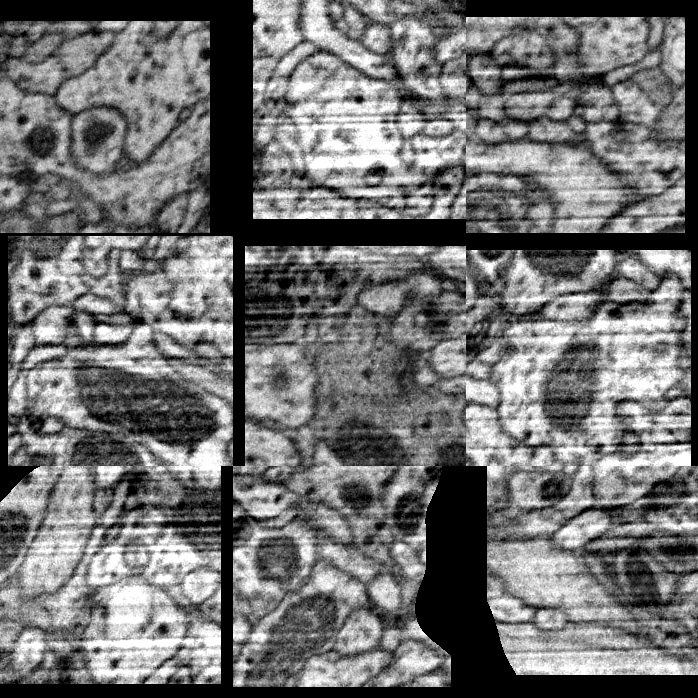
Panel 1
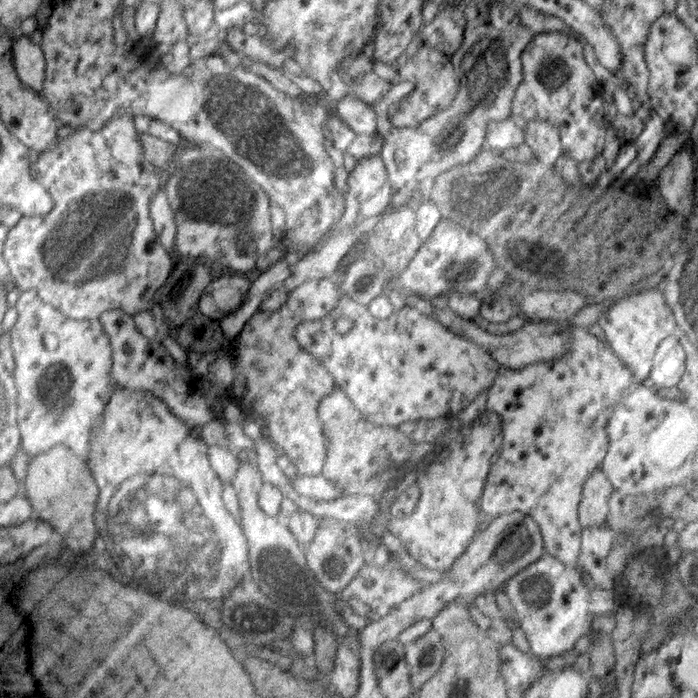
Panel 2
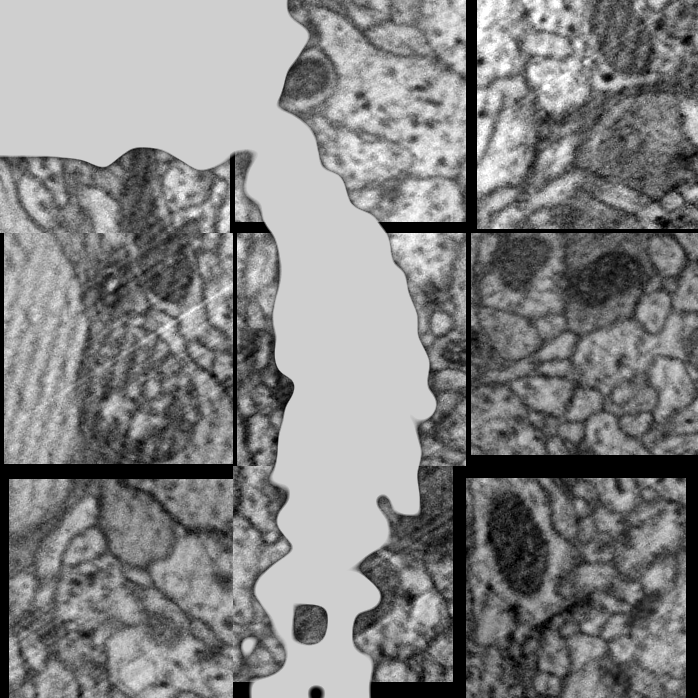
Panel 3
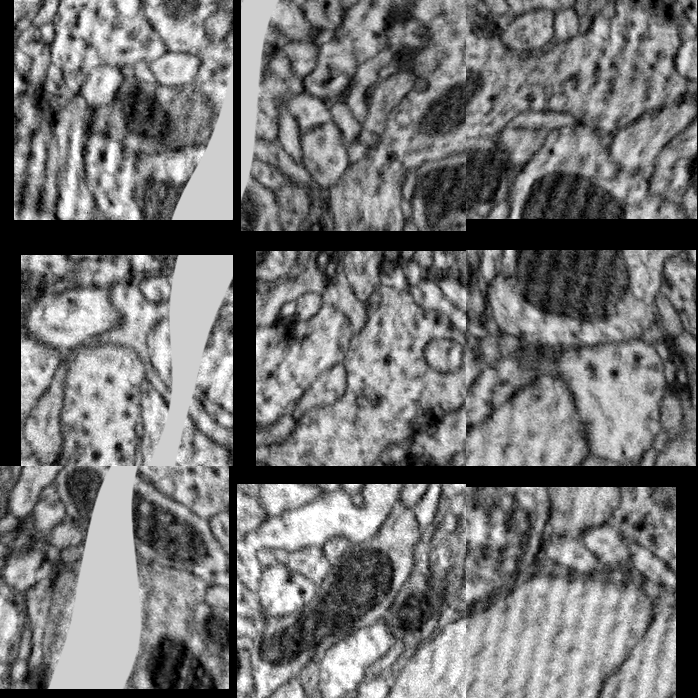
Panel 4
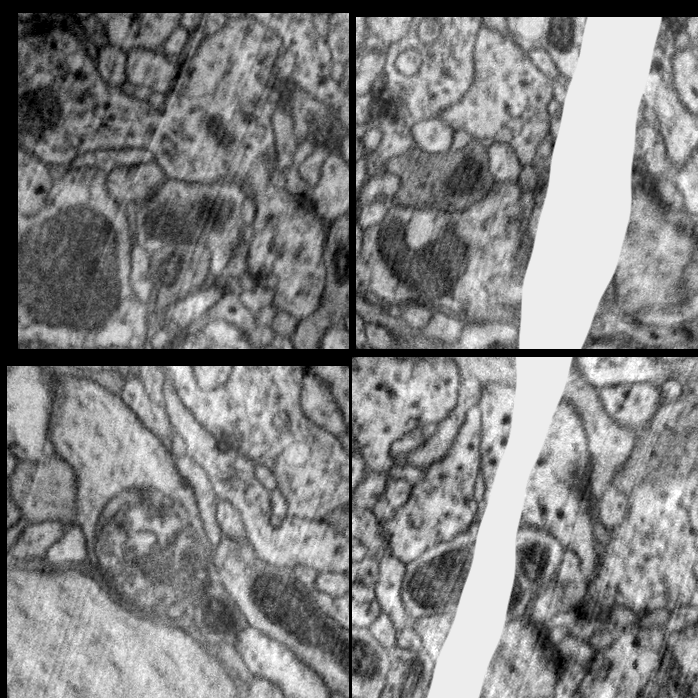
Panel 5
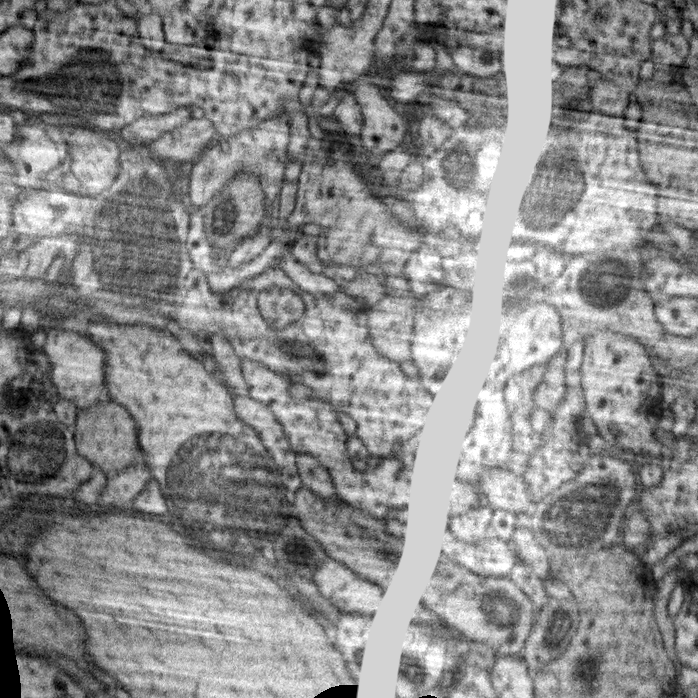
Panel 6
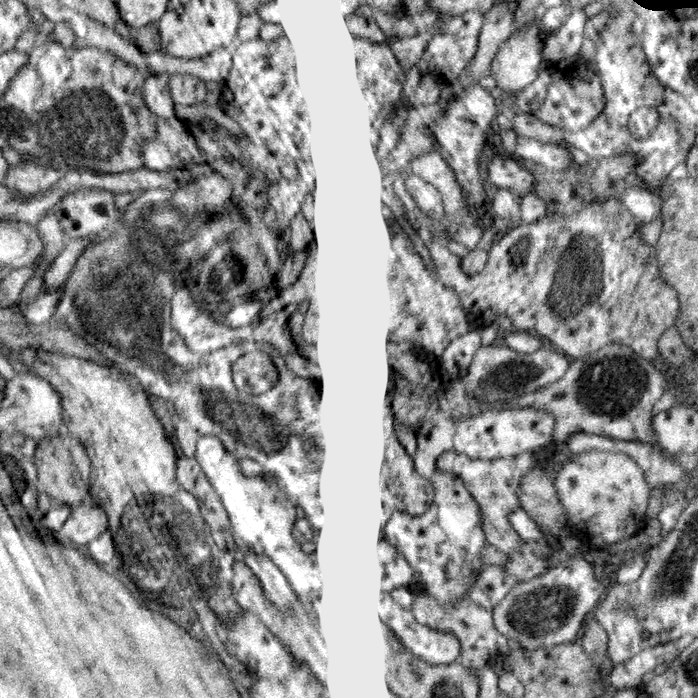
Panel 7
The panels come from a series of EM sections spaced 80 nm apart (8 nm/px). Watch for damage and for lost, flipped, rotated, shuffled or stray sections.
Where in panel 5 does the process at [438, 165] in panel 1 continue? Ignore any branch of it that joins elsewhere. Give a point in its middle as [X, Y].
[381, 398]

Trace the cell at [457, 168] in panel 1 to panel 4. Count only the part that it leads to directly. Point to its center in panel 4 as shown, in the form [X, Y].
[391, 390]

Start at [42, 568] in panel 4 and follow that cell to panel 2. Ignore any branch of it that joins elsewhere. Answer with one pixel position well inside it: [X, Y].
[556, 608]

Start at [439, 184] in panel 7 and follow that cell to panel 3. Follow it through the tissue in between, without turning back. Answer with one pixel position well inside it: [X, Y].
[552, 395]

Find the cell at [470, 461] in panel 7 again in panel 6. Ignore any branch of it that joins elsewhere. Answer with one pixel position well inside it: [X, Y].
[518, 393]

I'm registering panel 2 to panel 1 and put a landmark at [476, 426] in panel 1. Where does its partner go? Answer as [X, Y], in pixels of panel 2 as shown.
[92, 342]

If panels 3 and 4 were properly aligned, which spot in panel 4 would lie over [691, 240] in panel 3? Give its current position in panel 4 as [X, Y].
[81, 61]

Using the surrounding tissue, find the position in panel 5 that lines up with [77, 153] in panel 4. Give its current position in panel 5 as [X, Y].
[517, 223]

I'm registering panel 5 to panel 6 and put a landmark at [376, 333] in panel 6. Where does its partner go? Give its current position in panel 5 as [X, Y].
[305, 396]

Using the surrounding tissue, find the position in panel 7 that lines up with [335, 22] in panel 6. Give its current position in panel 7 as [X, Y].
[412, 99]

